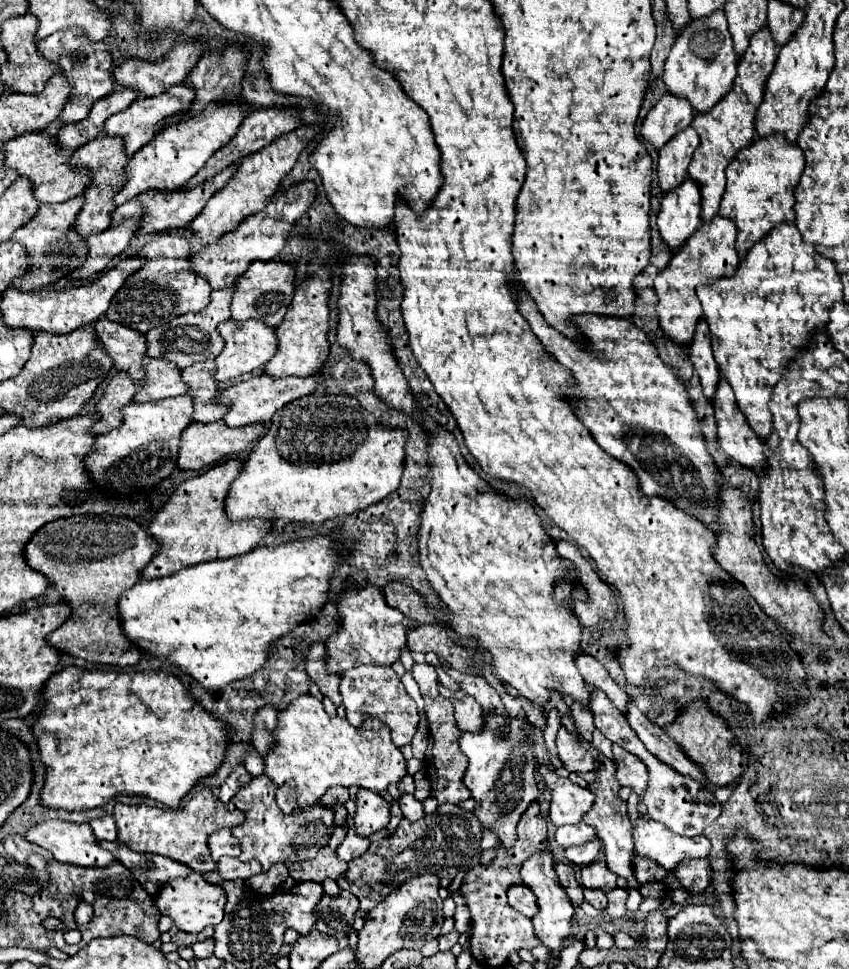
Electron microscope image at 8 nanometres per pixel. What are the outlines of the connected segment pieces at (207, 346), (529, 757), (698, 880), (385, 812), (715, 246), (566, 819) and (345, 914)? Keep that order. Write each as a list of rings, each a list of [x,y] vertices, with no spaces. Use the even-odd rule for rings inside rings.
[[[231,287],[213,291],[211,293],[211,301],[209,301],[209,305],[203,311],[185,313],[181,317],[175,317],[173,321],[169,321],[169,325],[161,325],[161,327],[149,329],[145,333],[145,339],[147,339],[147,351],[145,351],[145,355],[151,357],[151,359],[153,357],[161,357],[161,359],[173,361],[181,369],[193,365],[195,361],[215,359],[221,353],[221,349],[223,349],[223,341],[221,341],[221,335],[217,333],[217,325],[229,319],[231,293],[233,293]]]
[[[485,713],[481,731],[461,733],[459,745],[469,759],[463,783],[477,801],[473,813],[479,817],[483,827],[497,831],[503,847],[513,847],[517,839],[517,821],[529,803],[537,799],[539,791],[535,783],[535,727],[527,719],[521,721],[513,715],[503,717],[497,713]]]
[[[707,859],[681,861],[681,865],[675,869],[675,875],[691,893],[701,893],[711,885],[711,865]]]
[[[359,789],[357,791],[357,813],[353,817],[355,831],[361,833],[361,837],[369,837],[375,831],[381,831],[389,825],[391,819],[391,805],[375,791]]]
[[[715,215],[709,223],[703,223],[671,257],[669,265],[655,277],[655,293],[659,297],[657,317],[661,329],[673,337],[673,341],[683,341],[687,345],[693,337],[693,325],[703,315],[701,303],[695,295],[695,287],[705,281],[713,281],[713,277],[733,275],[739,265],[739,253],[735,249],[737,227],[731,219],[723,215]]]
[[[540,765],[537,772],[545,777],[545,783],[553,793],[551,813],[549,813],[551,821],[557,827],[561,827],[563,823],[565,825],[579,823],[583,819],[583,815],[591,809],[593,793],[589,793],[589,789],[573,785],[569,779],[557,777],[545,765]]]
[[[341,889],[337,895],[323,893],[321,901],[315,905],[315,925],[321,933],[341,939],[353,931],[357,907],[359,901],[351,891]]]

